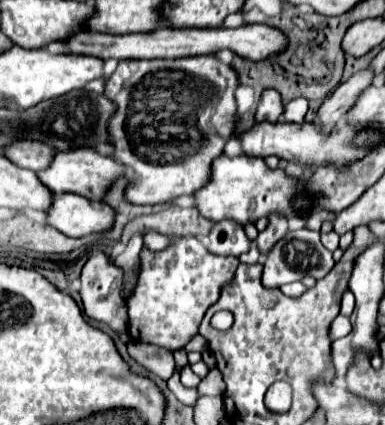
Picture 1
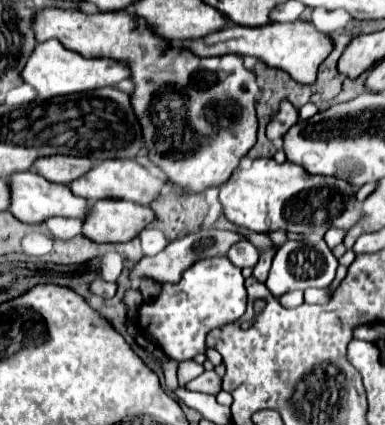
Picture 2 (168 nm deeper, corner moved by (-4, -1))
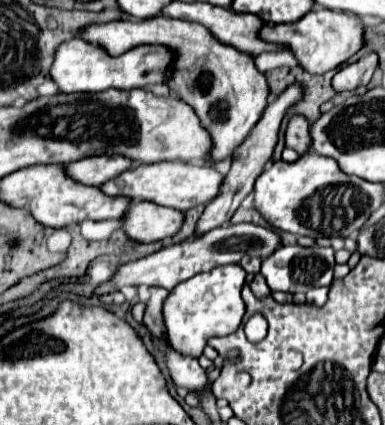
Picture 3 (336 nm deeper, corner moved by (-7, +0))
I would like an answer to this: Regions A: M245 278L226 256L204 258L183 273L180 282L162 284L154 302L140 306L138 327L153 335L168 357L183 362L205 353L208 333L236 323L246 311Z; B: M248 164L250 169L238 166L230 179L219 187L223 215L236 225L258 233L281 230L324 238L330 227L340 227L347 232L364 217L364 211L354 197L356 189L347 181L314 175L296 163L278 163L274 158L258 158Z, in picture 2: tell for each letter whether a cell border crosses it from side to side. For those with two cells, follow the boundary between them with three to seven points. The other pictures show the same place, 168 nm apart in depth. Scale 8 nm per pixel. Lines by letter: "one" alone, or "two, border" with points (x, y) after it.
A: one
B: one

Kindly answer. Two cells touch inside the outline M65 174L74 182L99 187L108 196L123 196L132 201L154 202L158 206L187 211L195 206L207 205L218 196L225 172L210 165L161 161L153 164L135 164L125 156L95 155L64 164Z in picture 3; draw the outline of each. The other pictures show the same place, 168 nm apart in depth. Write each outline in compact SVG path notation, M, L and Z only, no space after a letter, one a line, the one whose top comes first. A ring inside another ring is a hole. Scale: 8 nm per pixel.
M95 155L74 160L64 164L65 174L74 182L80 182L87 186L96 186L111 181L111 178L119 176L121 172L127 171L128 168L134 167L132 160L126 159L125 156L112 155Z
M161 161L153 164L135 164L98 187L108 196L123 196L132 201L154 202L158 206L187 211L195 206L207 205L218 196L225 172L219 174L217 171L220 171L219 168L211 167L207 163Z

